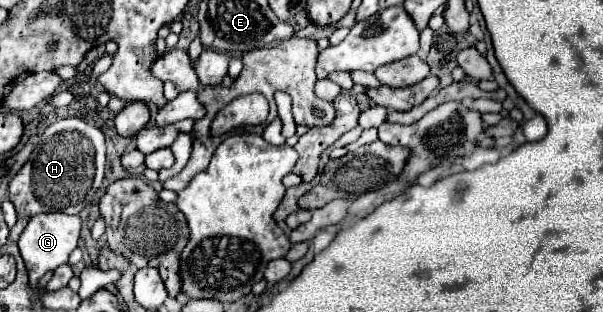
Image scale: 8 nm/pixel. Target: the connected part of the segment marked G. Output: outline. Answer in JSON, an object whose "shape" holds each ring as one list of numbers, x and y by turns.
{"shape":[[51,212,51,214,37,214,29,220,25,226,21,238,19,238,19,250,25,260,27,272,29,272,29,282,37,284,37,280,49,272,55,270,57,266,65,264,69,260,69,254,77,246,79,240,79,230,81,230,81,218,79,216,69,216,63,212]]}

